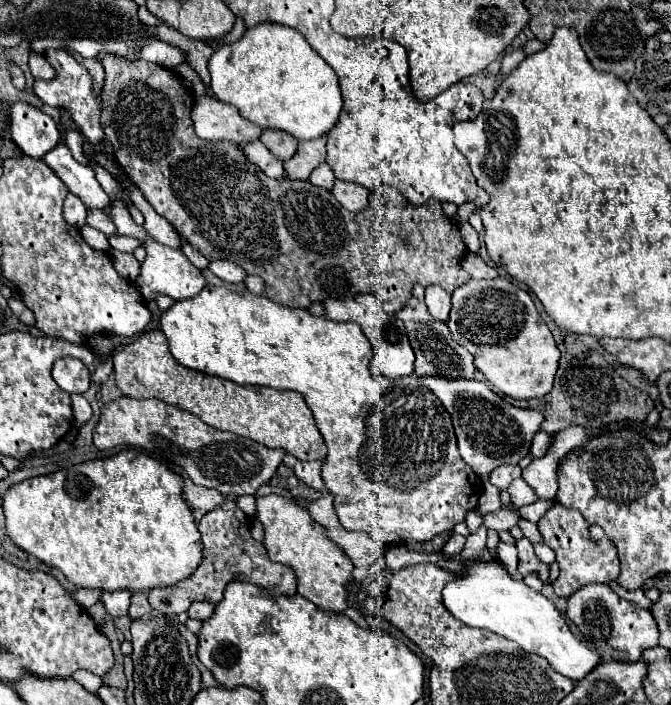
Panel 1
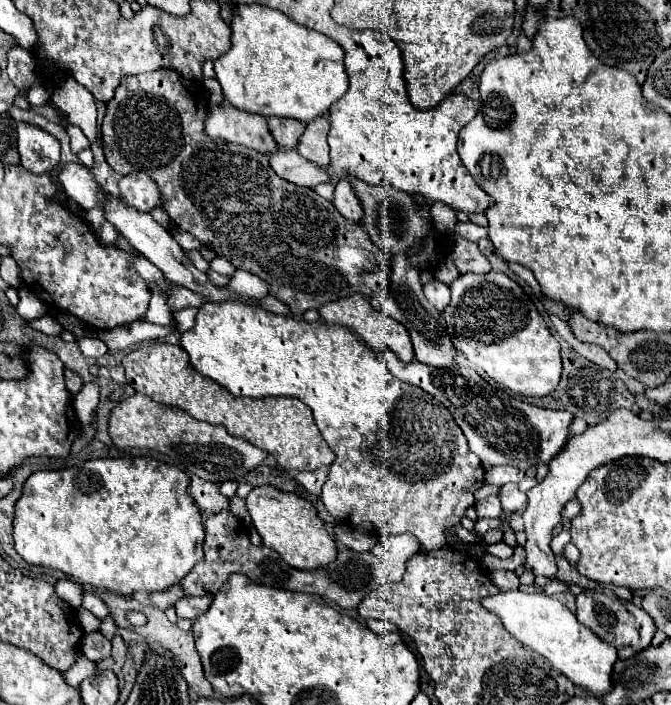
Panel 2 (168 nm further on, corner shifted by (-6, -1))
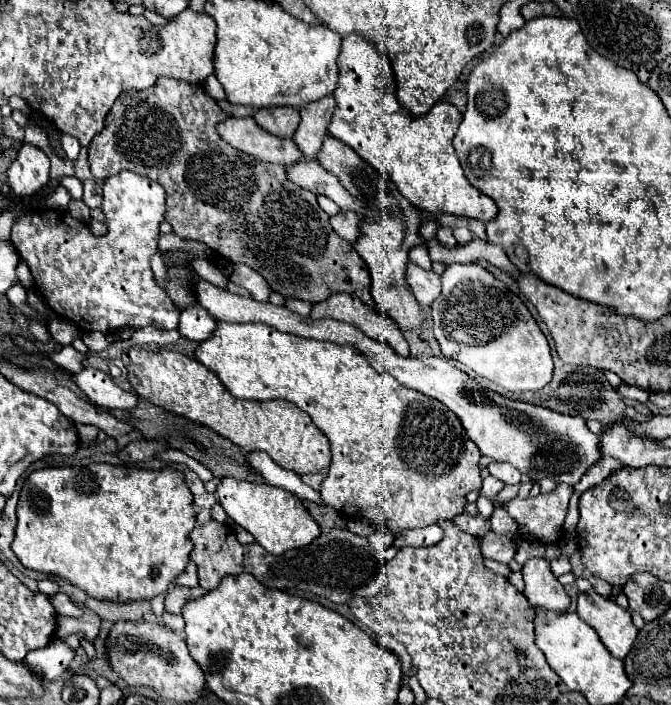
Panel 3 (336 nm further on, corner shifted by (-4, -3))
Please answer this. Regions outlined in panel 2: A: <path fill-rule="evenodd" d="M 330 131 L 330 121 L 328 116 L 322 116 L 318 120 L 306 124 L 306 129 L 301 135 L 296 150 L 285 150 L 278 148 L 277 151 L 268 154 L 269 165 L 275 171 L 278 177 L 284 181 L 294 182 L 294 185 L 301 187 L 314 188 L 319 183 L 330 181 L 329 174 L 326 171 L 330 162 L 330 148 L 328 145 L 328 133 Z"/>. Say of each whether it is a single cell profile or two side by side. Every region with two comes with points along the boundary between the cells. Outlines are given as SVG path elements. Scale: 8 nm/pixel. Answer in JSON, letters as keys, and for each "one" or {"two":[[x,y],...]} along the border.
{"A":{"two":[[296,150],[304,158],[325,169]]}}

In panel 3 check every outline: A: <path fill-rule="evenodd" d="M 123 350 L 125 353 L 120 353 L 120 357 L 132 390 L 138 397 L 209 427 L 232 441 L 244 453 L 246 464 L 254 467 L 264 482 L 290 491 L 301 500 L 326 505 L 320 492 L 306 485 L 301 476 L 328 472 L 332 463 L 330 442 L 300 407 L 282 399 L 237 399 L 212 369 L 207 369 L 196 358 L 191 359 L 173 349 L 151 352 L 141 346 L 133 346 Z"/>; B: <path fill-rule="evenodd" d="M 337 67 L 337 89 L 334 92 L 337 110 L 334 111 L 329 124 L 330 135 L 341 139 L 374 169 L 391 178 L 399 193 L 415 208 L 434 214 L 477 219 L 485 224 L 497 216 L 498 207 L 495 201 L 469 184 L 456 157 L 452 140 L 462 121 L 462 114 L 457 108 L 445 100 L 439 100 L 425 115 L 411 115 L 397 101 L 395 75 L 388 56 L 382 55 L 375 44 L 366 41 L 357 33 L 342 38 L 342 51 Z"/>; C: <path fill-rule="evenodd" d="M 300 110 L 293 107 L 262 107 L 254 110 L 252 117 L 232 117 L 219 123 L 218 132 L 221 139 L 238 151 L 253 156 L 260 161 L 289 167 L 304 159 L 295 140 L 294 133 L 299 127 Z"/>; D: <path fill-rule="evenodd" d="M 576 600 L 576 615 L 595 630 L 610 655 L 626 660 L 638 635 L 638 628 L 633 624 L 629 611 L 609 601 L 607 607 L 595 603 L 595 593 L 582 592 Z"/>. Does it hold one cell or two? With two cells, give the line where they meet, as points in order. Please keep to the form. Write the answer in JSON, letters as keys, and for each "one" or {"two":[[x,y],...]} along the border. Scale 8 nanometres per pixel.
{"A":{"two":[[244,454],[263,451],[281,467],[292,470],[300,476]]},"B":"one","C":{"two":[[251,118],[262,128],[273,134],[292,138]]},"D":"one"}

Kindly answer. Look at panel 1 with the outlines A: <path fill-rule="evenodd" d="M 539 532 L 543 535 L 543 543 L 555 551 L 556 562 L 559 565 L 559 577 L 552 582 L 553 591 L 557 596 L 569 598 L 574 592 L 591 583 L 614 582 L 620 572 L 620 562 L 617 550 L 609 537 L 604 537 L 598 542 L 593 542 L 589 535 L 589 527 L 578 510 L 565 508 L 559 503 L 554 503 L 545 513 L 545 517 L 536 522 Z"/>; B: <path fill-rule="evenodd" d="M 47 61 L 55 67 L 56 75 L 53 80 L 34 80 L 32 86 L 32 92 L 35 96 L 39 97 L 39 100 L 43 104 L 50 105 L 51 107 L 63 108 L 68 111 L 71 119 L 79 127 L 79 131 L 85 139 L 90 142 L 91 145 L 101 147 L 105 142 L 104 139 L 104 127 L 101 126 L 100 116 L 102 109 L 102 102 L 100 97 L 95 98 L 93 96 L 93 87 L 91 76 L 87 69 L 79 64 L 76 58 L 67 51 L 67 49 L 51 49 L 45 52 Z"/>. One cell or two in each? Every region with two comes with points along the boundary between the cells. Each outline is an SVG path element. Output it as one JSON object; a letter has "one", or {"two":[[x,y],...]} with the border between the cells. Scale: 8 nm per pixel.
{"A":"one","B":"one"}

